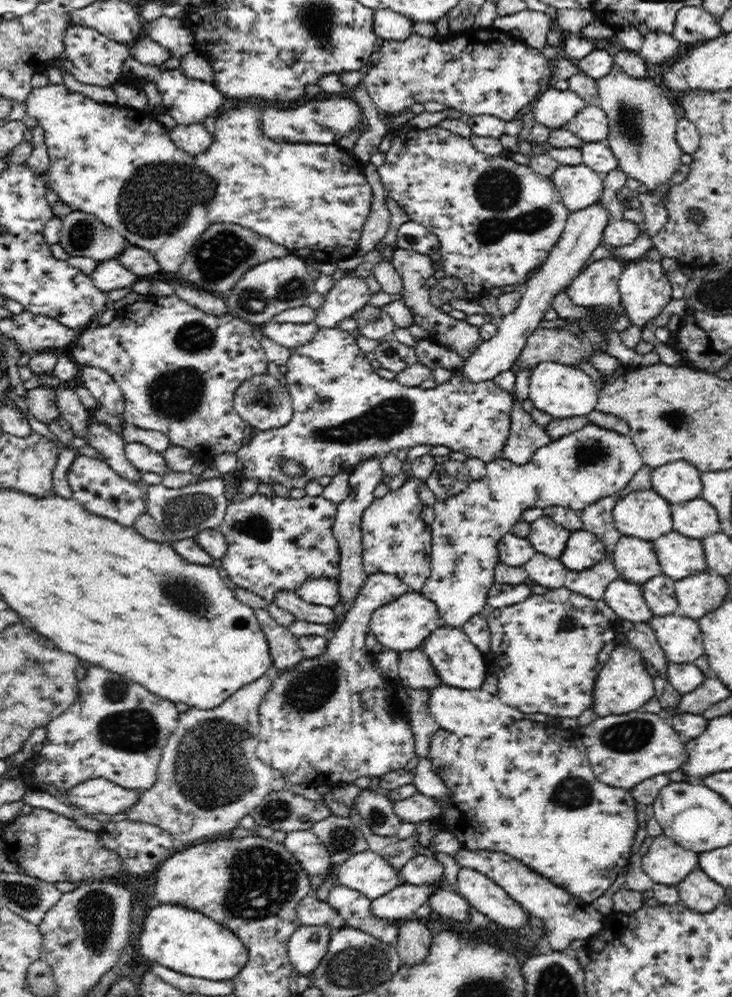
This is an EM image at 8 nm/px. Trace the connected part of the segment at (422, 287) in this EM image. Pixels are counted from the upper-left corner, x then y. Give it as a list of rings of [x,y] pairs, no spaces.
[[[396,248],[390,261],[396,268],[396,271],[398,271],[400,279],[402,279],[401,301],[410,310],[414,322],[428,332],[428,339],[447,346],[466,360],[484,340],[478,327],[464,319],[458,320],[453,318],[448,312],[434,305],[434,302],[430,299],[432,287],[426,285],[426,281],[436,272],[436,268],[439,265],[438,259],[432,255],[422,254],[414,250]]]

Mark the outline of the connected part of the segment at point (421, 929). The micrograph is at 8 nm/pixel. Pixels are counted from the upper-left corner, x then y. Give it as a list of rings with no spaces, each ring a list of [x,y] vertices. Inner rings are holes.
[[[413,918],[397,922],[398,938],[394,944],[397,948],[397,953],[404,964],[418,964],[420,960],[426,958],[428,948],[434,933],[426,927],[426,922]]]

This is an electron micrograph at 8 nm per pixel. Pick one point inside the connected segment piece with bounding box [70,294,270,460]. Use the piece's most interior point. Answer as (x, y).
(179, 368)

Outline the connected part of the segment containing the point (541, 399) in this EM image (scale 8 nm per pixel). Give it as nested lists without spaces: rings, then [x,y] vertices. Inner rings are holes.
[[[546,361],[537,364],[531,370],[529,397],[536,408],[550,414],[553,418],[582,416],[595,409],[601,387],[577,365],[570,366],[560,364],[558,361]]]

